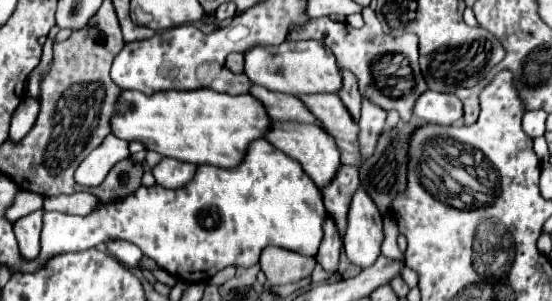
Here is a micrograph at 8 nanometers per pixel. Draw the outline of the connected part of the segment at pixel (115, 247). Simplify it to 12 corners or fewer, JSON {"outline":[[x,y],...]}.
{"outline":[[119,238],[107,240],[107,252],[127,266],[137,266],[141,256],[135,244]]}

